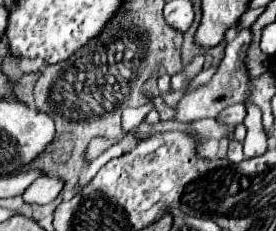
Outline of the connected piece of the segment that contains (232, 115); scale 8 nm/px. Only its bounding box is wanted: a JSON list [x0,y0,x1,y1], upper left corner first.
[217,105,245,125]

